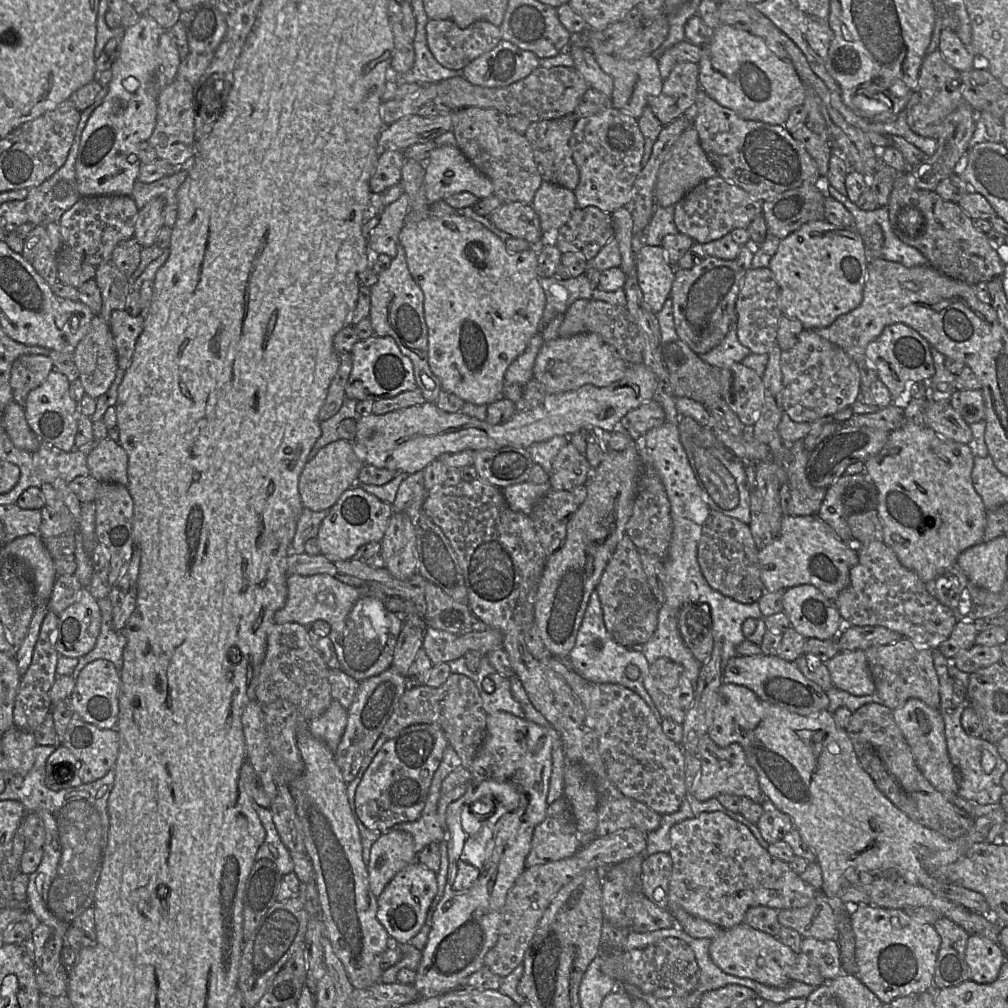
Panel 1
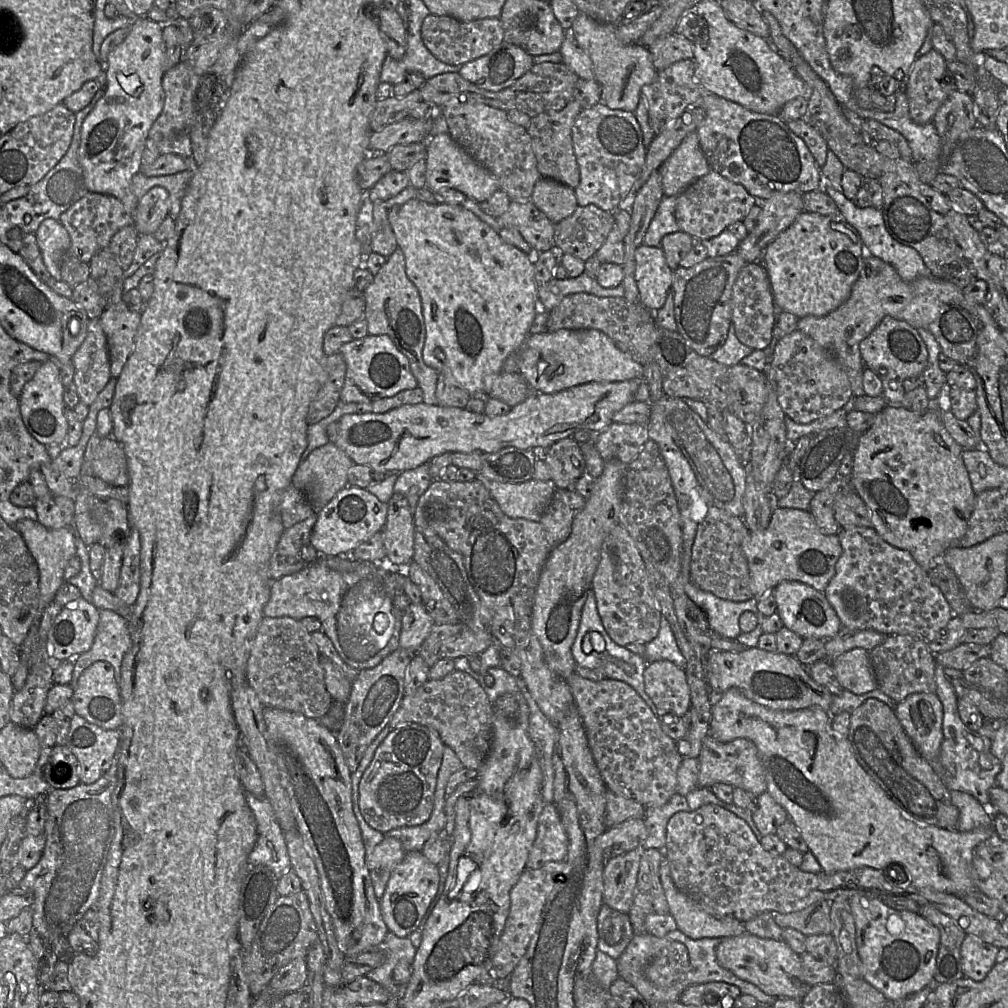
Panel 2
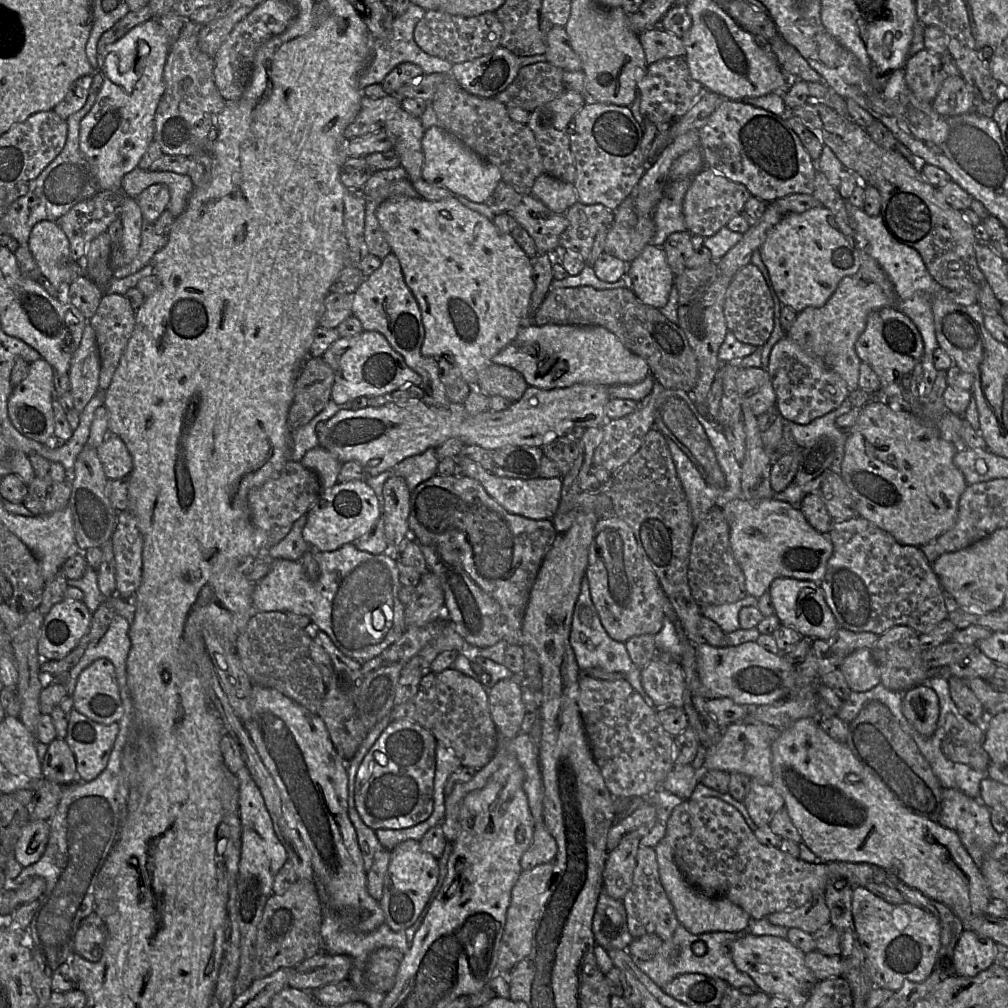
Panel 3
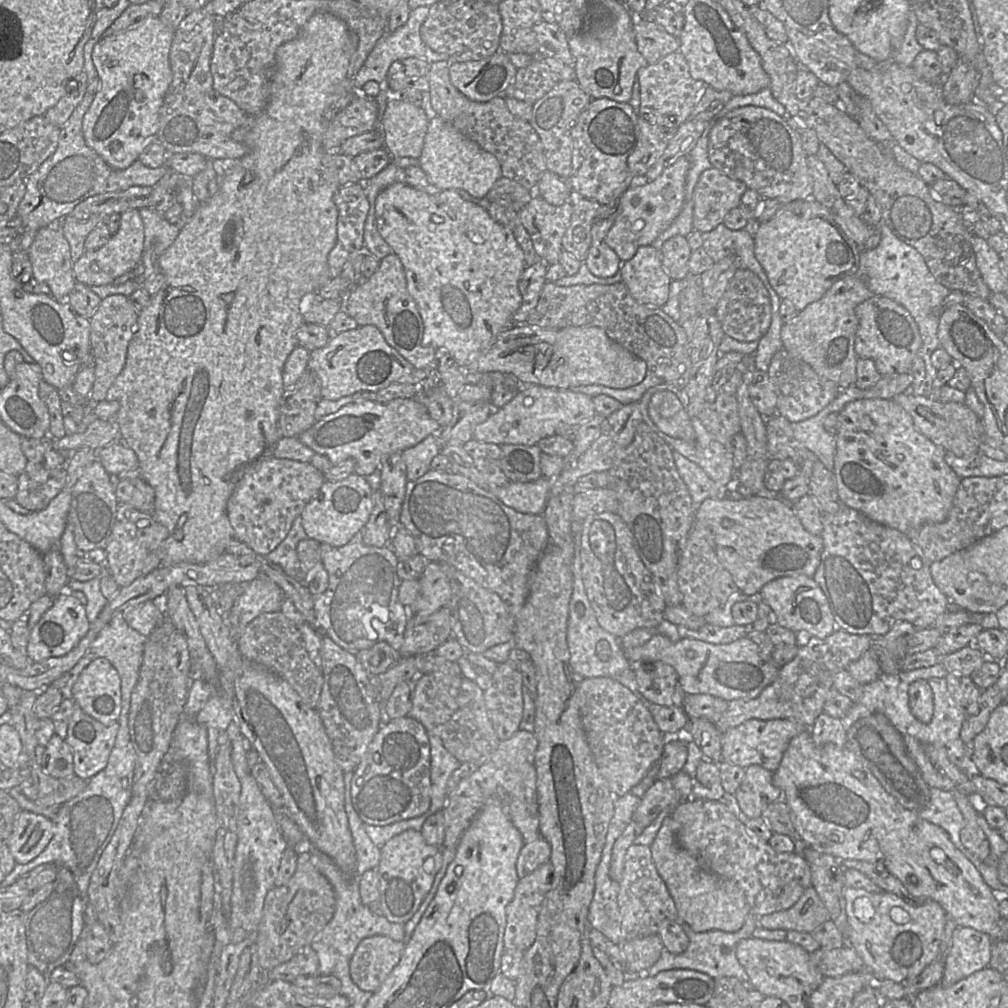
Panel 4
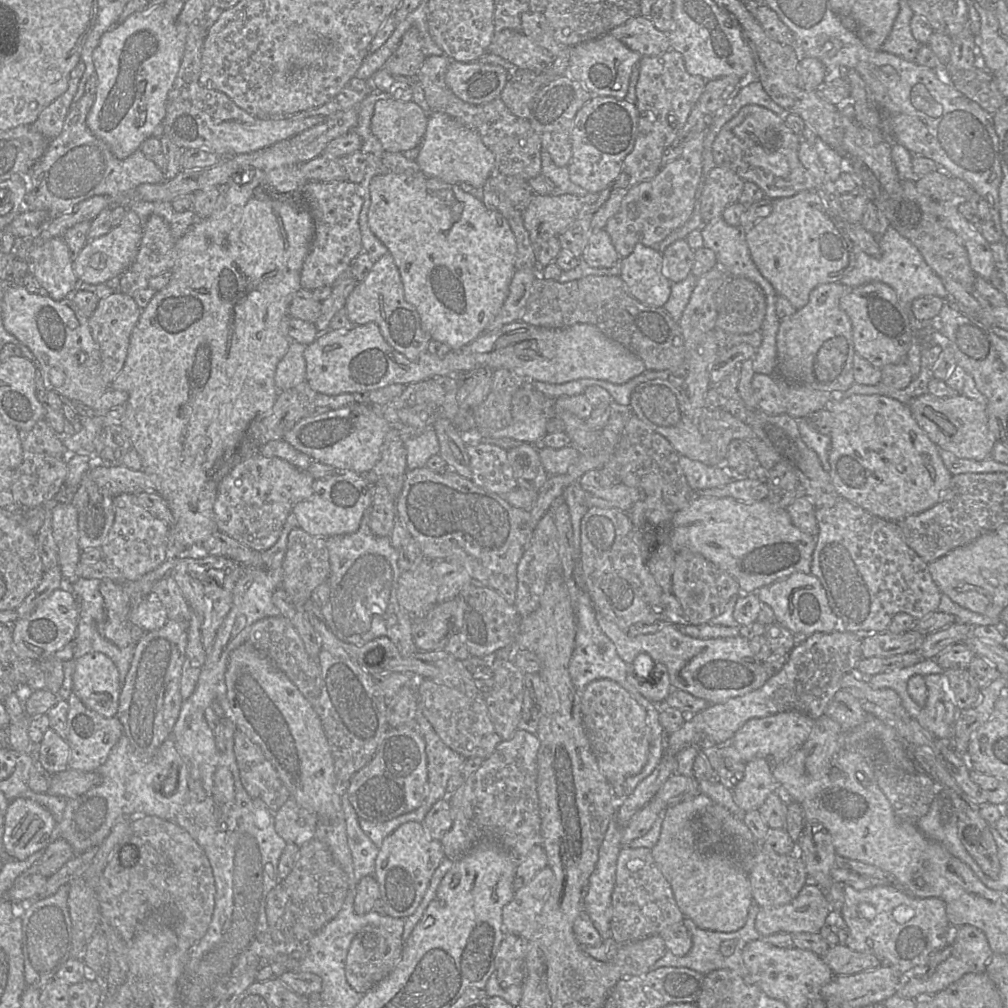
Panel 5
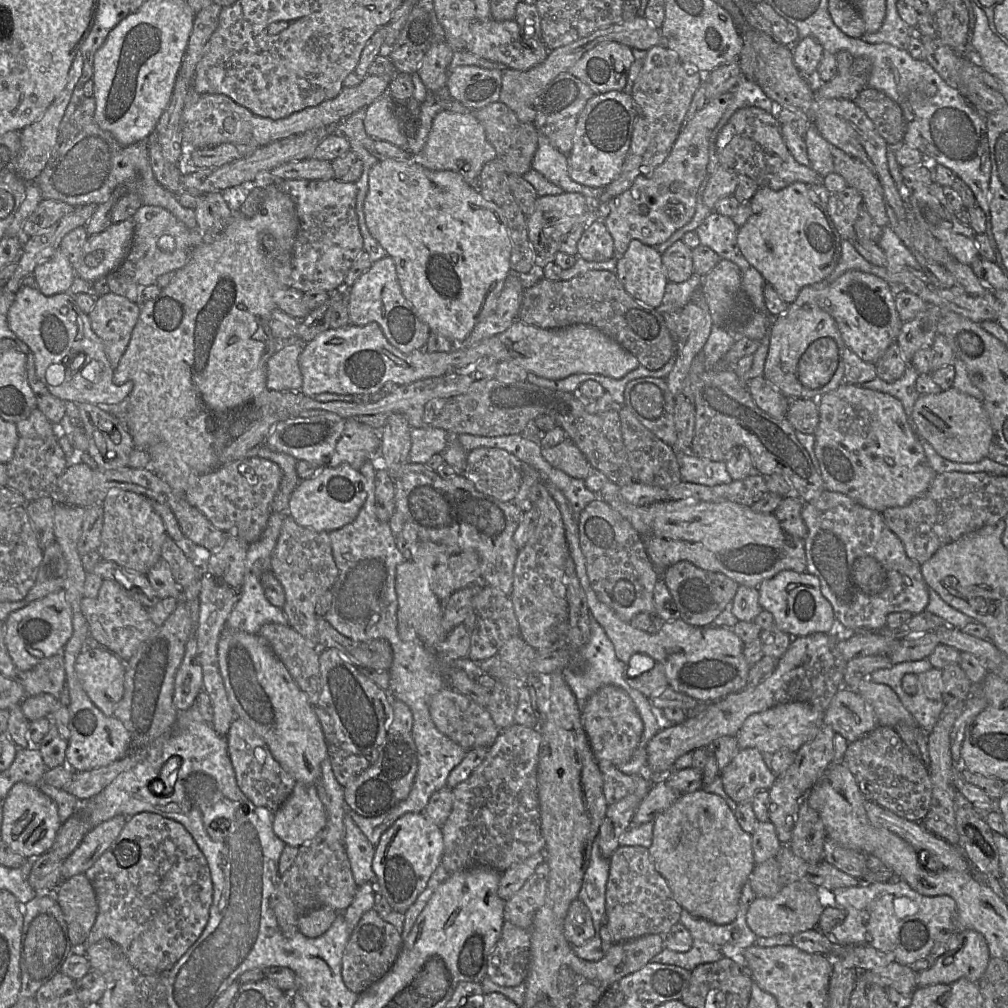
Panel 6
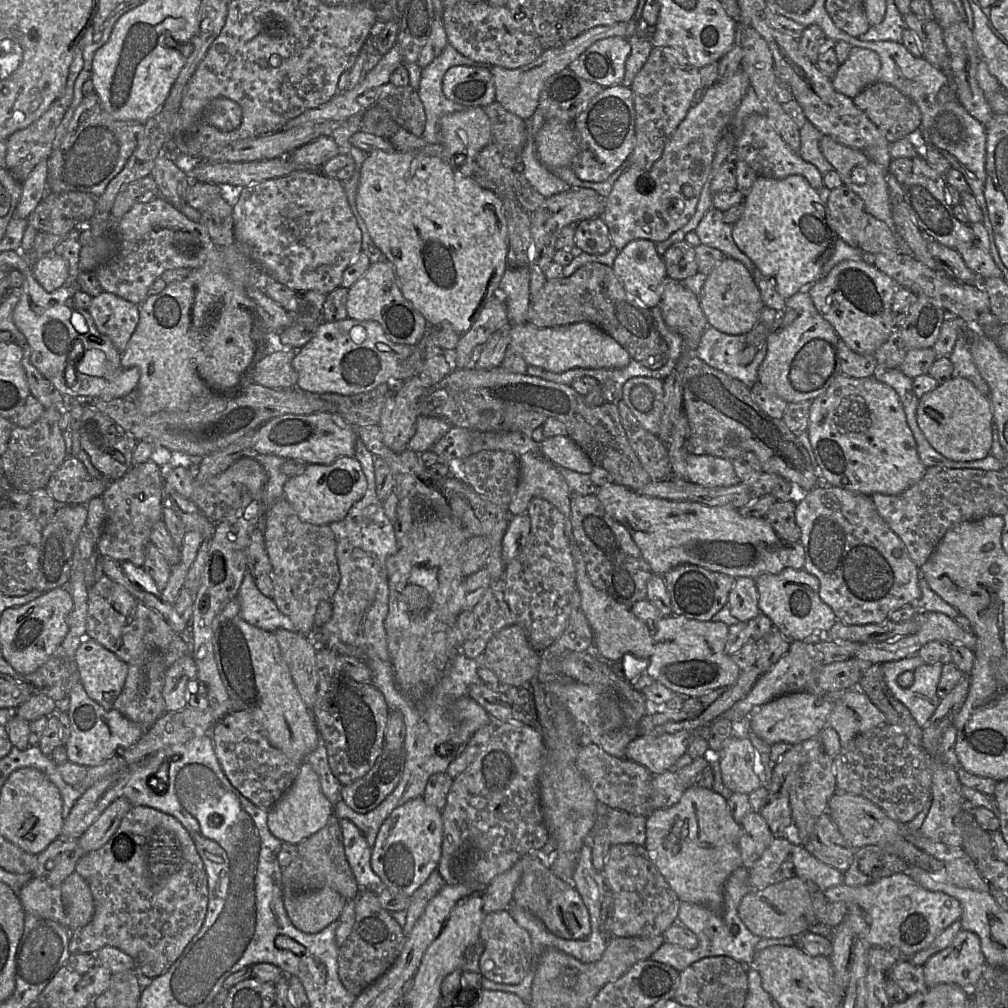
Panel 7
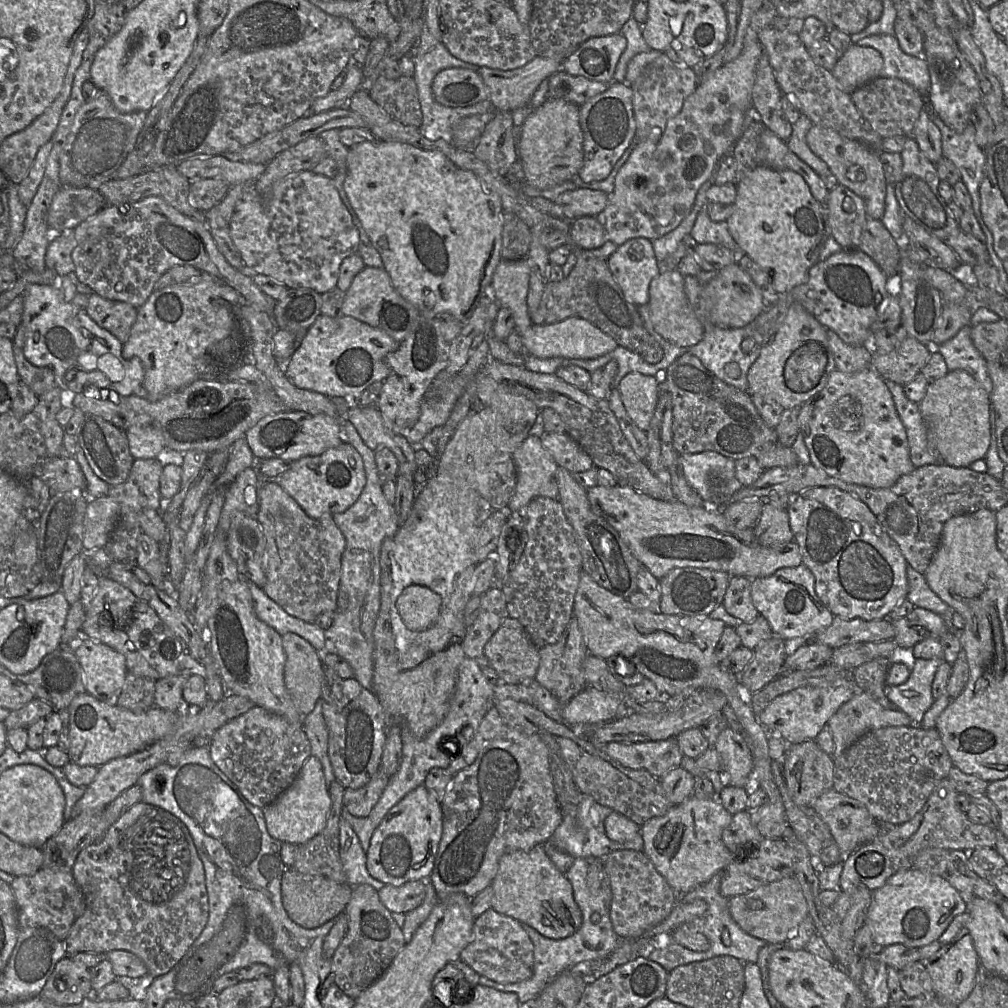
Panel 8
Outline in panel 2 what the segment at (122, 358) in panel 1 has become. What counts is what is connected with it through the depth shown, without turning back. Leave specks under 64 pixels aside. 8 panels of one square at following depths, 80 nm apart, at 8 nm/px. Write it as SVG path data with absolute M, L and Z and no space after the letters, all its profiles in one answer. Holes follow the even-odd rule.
M121 300L108 305L99 317L107 338L112 378L119 377L133 351L134 339L140 324L140 313L130 310Z

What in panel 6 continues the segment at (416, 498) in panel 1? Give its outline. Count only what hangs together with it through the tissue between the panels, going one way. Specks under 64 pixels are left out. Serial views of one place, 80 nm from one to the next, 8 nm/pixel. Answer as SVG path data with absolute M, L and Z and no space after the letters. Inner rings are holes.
M412 428L409 462L425 464L434 454L441 454L448 435L441 428Z

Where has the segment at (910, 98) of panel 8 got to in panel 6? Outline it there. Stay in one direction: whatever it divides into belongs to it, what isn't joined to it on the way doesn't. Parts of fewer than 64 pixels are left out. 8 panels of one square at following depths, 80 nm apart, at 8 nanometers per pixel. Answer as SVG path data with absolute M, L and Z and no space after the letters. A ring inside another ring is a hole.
M869 86L859 92L854 102L865 111L890 146L903 143L906 120L897 102Z

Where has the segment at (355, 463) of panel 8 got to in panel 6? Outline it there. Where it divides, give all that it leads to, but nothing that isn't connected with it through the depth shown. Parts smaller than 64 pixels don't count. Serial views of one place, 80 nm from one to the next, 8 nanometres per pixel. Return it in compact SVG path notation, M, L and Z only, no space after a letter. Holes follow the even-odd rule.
M348 464L324 467L314 477L299 481L289 499L288 514L297 524L318 532L340 529L353 522L364 505L365 484L362 473Z

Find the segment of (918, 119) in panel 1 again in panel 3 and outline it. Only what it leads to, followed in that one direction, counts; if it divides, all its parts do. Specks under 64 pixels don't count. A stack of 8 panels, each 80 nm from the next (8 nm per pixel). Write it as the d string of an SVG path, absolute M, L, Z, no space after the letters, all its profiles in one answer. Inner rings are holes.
M927 49L919 51L906 61L906 84L921 101L933 102L946 78L940 55Z

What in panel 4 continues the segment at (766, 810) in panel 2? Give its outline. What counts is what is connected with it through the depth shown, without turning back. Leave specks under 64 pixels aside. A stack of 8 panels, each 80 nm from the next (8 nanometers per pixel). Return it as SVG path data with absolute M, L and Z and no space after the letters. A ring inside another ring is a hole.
M759 765L745 768L744 779L734 797L748 818L761 817L769 804L783 799L782 791L772 783L772 775Z

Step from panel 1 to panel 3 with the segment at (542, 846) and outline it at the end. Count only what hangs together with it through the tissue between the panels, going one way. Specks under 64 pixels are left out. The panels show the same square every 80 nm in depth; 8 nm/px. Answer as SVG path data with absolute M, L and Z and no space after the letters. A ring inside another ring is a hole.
M544 820L535 823L535 831L529 848L523 854L520 864L522 871L527 871L553 862L557 854L557 843L547 830Z

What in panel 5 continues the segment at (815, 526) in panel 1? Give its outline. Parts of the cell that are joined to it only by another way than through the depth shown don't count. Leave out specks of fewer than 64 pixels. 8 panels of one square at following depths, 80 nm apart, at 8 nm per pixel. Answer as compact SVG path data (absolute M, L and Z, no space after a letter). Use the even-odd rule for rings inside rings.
M694 497L689 504L682 510L679 510L672 519L670 532L671 546L677 553L680 550L689 551L702 555L705 559L712 562L716 567L733 577L739 584L740 591L743 594L756 593L760 588L768 586L773 582L790 576L793 573L810 574L813 551L816 546L816 537L810 536L800 531L792 523L791 517L786 508L778 508L768 501L768 499L757 502L742 502L734 498L715 498L715 497Z

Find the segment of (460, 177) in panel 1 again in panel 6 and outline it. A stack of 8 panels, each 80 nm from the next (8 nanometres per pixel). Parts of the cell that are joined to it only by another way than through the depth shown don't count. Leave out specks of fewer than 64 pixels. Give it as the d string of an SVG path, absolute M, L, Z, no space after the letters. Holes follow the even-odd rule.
M441 111L434 117L427 141L420 153L414 156L414 162L432 171L451 170L461 173L463 177L474 178L480 176L485 163L495 158L496 151L488 142L483 126L473 114Z

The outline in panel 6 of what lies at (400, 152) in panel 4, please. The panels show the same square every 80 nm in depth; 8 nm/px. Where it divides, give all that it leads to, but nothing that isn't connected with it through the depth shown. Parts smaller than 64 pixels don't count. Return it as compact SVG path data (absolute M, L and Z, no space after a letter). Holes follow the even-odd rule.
M389 95L378 98L367 107L364 128L370 137L406 150L408 137L397 115L396 101Z

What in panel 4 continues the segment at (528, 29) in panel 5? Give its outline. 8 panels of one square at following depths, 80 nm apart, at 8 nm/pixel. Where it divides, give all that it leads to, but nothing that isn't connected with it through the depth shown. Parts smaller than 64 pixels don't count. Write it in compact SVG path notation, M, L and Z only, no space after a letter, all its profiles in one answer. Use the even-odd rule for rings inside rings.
M542 20L534 26L534 32L539 45L538 52L541 55L574 66L575 58L570 52L568 38L557 23Z

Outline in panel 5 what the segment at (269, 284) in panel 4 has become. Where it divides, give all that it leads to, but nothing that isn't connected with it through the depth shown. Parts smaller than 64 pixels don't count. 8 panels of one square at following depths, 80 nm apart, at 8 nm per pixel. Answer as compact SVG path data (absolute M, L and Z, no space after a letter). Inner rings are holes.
M288 165L279 168L264 171L255 169L255 175L249 183L237 184L234 179L230 179L224 186L220 186L219 191L221 192L219 199L216 204L216 210L211 216L203 220L196 220L196 222L187 230L182 237L180 237L175 243L176 259L171 272L171 278L168 284L157 291L156 294L151 298L148 305L141 310L140 317L130 335L130 342L128 347L127 357L123 365L122 370L113 380L111 387L115 390L121 390L128 393L128 399L126 406L124 407L124 416L122 417L122 426L127 430L132 447L138 452L141 462L142 470L146 473L154 475L160 481L160 495L166 500L169 509L172 513L173 524L170 527L170 538L169 546L172 554L193 554L193 553L205 553L201 547L204 541L206 541L214 532L218 530L218 526L214 515L214 503L217 497L217 489L220 481L231 471L231 469L238 463L248 459L249 457L260 454L259 448L259 436L260 436L260 420L273 406L276 397L279 393L275 386L274 376L277 364L286 354L290 346L290 338L288 336L288 325L290 320L289 304L297 291L301 289L300 284L300 273L305 257L308 254L311 242L314 237L314 223L309 212L306 201L302 195L302 189L306 183L309 182L303 174L300 172L298 165Z

